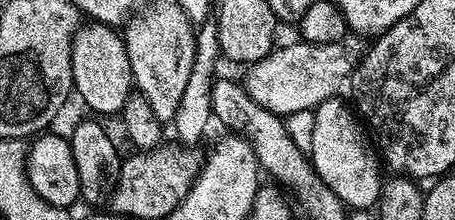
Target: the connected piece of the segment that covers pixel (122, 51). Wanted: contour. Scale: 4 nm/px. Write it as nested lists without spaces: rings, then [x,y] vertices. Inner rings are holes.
[[[102,22],[79,25],[72,44],[72,76],[73,93],[82,97],[88,109],[98,114],[117,115],[121,112],[135,89],[123,35],[115,27],[105,26]]]

